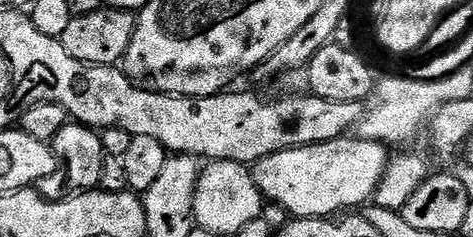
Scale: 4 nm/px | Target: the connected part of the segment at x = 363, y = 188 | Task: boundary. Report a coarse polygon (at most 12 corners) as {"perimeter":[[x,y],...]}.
{"perimeter":[[358,137],[254,164],[264,200],[296,219],[374,200],[384,144]]}

